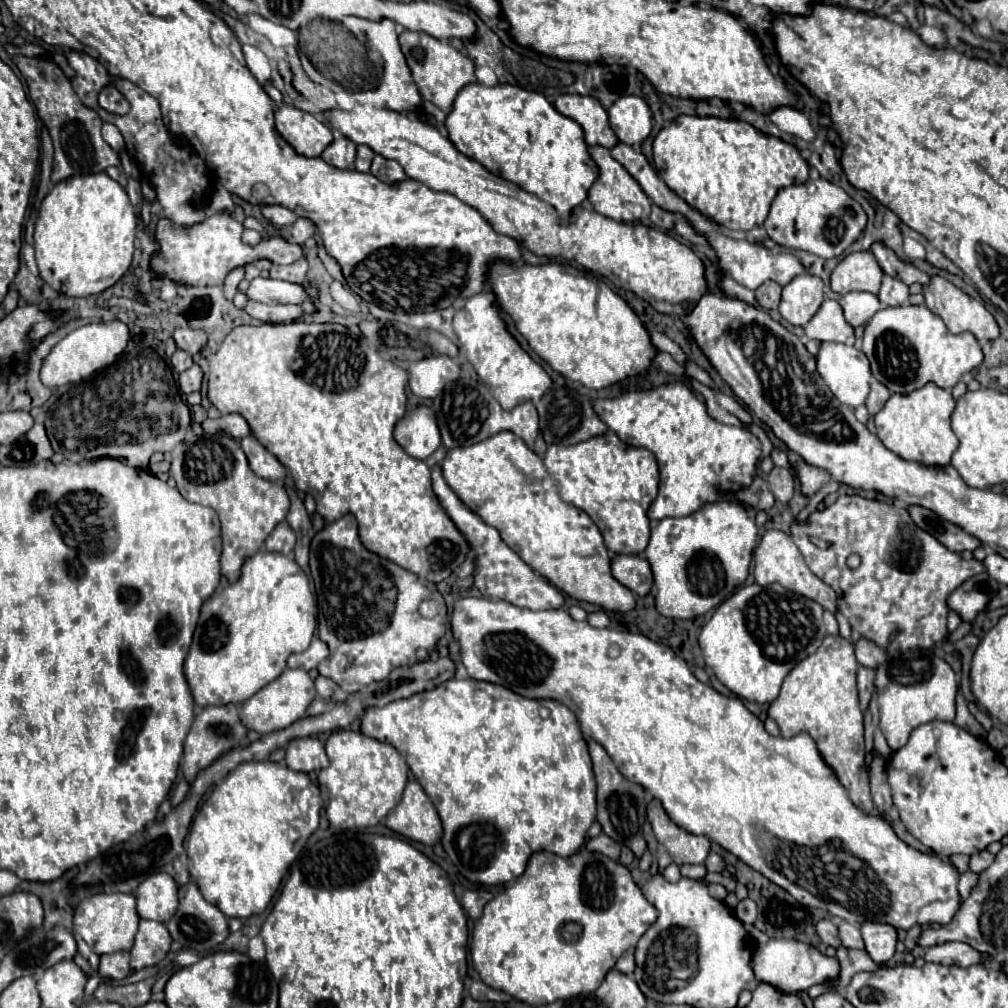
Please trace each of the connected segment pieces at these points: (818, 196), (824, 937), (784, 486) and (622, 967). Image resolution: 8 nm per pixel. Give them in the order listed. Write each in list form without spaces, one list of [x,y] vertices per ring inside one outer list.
[[[817,179],[801,185],[785,187],[777,193],[771,203],[771,211],[763,223],[767,235],[791,249],[803,249],[823,259],[841,257],[849,245],[863,233],[867,225],[867,215],[857,201],[853,201],[841,187]]]
[[[823,919],[817,923],[817,933],[821,937],[821,941],[825,945],[831,945],[831,947],[841,947],[841,941],[839,941],[839,931],[835,927],[835,923],[831,919]]]
[[[773,467],[773,471],[767,477],[769,487],[773,491],[773,495],[777,497],[777,501],[781,503],[789,503],[793,493],[795,493],[795,477],[781,467]]]
[[[631,947],[631,949],[627,949],[621,957],[619,957],[619,961],[617,961],[617,965],[615,965],[615,969],[619,969],[621,973],[625,973],[625,975],[633,975],[633,971],[635,971],[635,949]]]

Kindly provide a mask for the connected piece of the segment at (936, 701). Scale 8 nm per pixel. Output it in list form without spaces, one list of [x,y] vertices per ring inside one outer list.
[[[911,651],[907,655],[889,657],[883,665],[877,667],[875,689],[881,715],[879,729],[893,751],[901,749],[907,743],[915,727],[931,721],[955,719],[955,695],[959,689],[957,675],[947,661],[931,653]]]

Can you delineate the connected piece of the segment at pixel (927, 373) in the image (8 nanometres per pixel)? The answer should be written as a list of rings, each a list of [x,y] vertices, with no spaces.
[[[901,305],[877,311],[865,327],[863,353],[871,363],[873,377],[891,393],[911,393],[925,383],[951,389],[959,383],[963,373],[969,373],[983,363],[977,339],[971,333],[953,335],[941,317],[933,315],[925,305]]]

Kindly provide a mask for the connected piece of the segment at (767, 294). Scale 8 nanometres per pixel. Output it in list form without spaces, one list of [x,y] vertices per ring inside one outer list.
[[[765,281],[757,291],[755,291],[757,303],[763,309],[777,309],[779,301],[781,301],[781,285],[777,285],[775,281]]]

